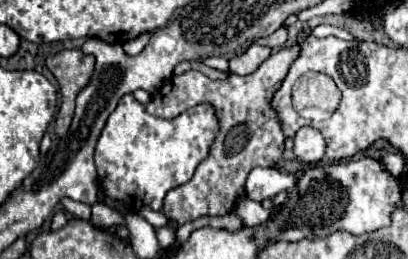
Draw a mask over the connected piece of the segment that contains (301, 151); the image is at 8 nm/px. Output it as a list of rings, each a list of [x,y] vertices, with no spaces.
[[[302,127],[294,137],[294,155],[304,163],[318,163],[324,157],[326,141],[314,127]]]

